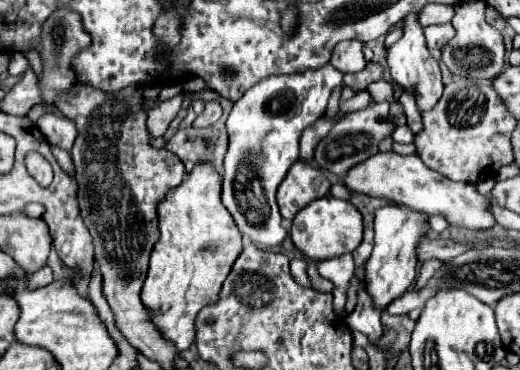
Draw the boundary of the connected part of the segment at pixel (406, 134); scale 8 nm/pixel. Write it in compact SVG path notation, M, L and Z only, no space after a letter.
M407 125L399 126L392 134L392 139L401 144L413 143L414 133Z

